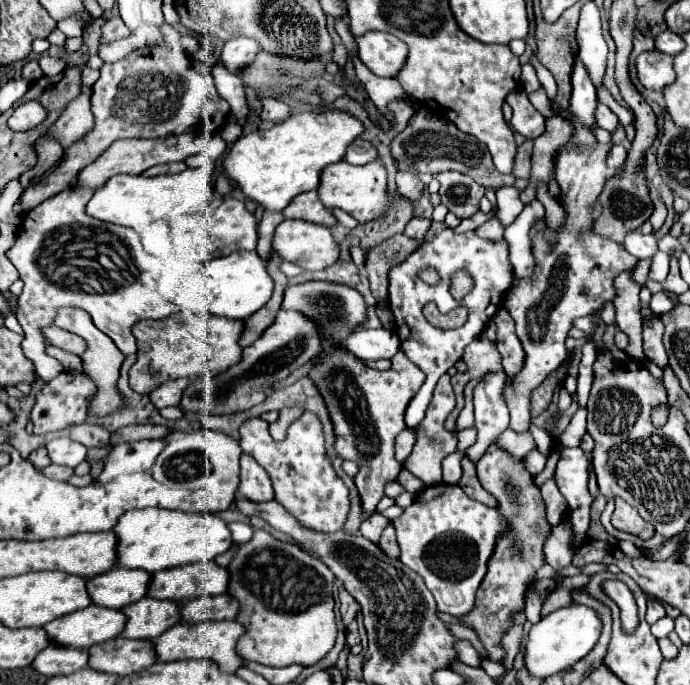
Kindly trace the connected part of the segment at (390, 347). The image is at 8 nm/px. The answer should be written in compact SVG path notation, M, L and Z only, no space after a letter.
M389 328L357 330L343 342L343 348L353 352L363 362L393 358L399 352L397 334L393 330L389 330Z

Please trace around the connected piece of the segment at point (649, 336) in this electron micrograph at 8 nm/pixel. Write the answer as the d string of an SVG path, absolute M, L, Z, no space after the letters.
M657 316L643 322L643 350L645 350L645 356L649 360L657 362L661 368L665 368L667 366L667 354L665 354L661 336L663 336L663 326L661 326L661 320Z

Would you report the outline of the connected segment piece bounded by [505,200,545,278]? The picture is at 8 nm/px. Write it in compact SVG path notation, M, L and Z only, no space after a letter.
M531 200L523 212L517 216L517 220L505 228L505 240L509 244L509 258L513 264L513 270L519 278L531 278L535 270L535 258L529 230L535 226L537 220L545 218L545 208L539 200Z

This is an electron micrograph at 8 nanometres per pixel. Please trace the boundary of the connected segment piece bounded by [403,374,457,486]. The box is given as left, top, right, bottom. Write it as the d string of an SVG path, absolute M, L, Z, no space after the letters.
M443 374L435 386L433 398L429 402L429 408L425 412L425 418L417 428L411 428L415 432L415 446L403 465L404 468L421 478L427 486L435 486L441 482L441 460L457 450L457 434L445 430L445 420L449 412L455 408L455 392L449 382L449 374Z

